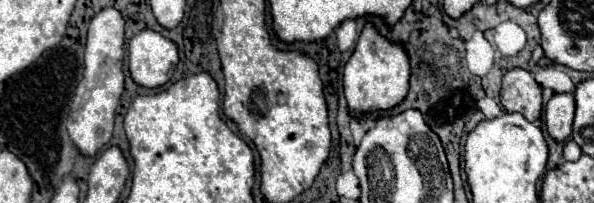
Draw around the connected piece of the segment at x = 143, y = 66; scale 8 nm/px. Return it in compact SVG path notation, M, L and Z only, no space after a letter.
M143 30L129 42L129 72L135 84L159 88L169 82L171 66L179 60L175 42L153 30Z

